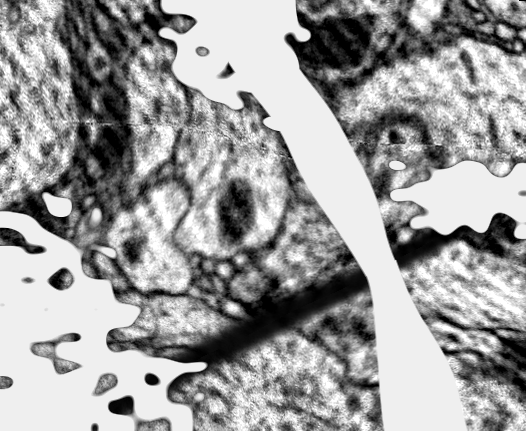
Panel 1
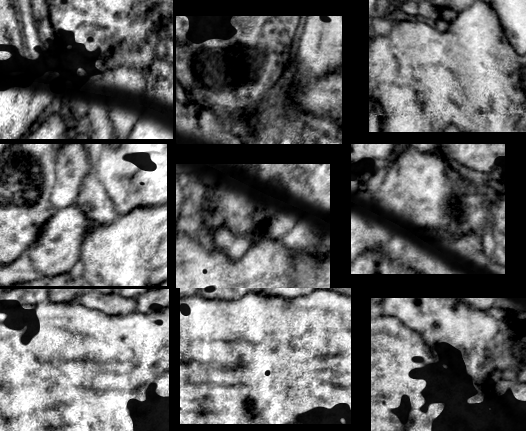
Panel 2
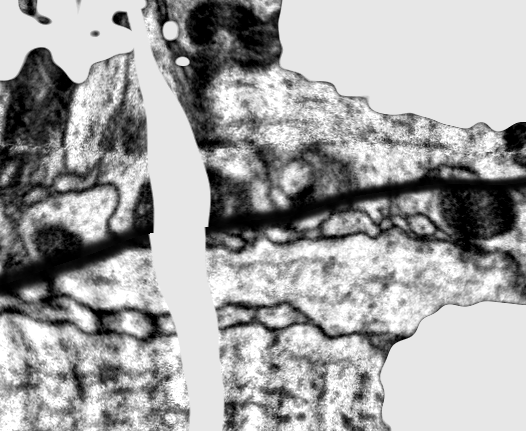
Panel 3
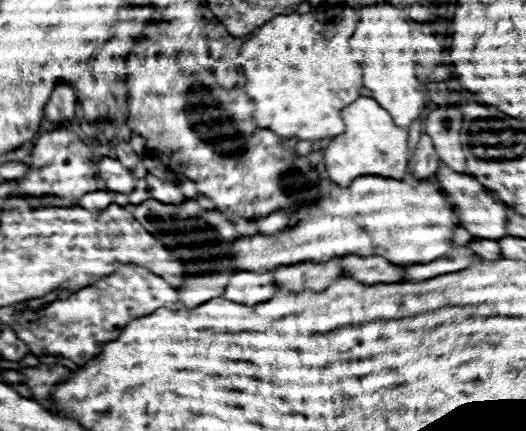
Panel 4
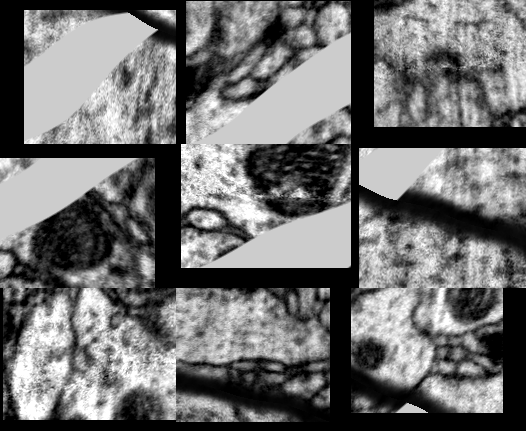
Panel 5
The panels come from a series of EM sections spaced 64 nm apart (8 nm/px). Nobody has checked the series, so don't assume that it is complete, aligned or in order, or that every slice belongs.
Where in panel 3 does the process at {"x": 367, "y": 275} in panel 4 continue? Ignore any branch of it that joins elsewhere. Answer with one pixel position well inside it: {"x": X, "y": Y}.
{"x": 136, "y": 325}

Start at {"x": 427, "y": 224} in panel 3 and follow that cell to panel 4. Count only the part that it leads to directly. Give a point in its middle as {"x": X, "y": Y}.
{"x": 96, "y": 201}

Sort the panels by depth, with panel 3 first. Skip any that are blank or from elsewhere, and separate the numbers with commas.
3, 5, 1, 2, 4

